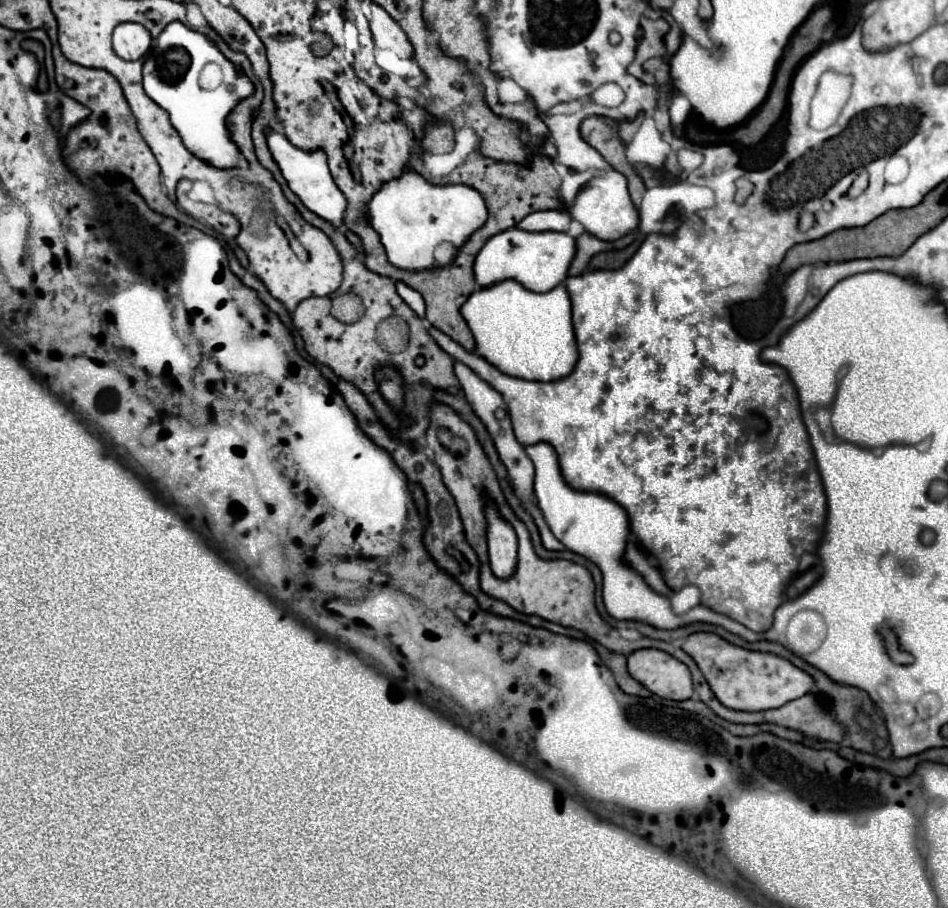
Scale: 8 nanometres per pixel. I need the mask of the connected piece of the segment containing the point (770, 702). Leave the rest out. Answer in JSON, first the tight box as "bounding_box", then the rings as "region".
{"bounding_box":[683,632,813,710],"region":[[[695,632],[685,638],[683,650],[697,662],[705,680],[709,682],[717,700],[733,710],[771,710],[781,708],[785,702],[805,696],[813,688],[813,678],[793,666],[789,660],[765,654],[765,652],[751,652],[739,646],[729,644],[717,634],[709,632]]]}

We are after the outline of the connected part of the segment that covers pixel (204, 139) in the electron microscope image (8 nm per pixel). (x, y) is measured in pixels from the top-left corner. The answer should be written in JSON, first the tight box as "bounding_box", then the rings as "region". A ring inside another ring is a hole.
{"bounding_box":[143,22,255,170],"region":[[[171,22],[169,26],[165,26],[165,30],[161,30],[161,34],[153,40],[153,46],[145,56],[143,88],[145,94],[169,114],[171,124],[181,122],[173,126],[181,136],[185,148],[193,156],[221,170],[249,166],[241,150],[237,150],[233,138],[229,138],[227,116],[241,100],[253,96],[255,86],[241,66],[233,64],[221,54],[221,50],[209,36],[191,30],[183,22]],[[207,62],[215,62],[223,70],[223,84],[217,90],[203,90],[199,86],[199,72]]]}

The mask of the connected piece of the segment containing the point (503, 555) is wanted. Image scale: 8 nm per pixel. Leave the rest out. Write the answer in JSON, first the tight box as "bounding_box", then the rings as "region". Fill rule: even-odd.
{"bounding_box":[485,502,517,578],"region":[[[493,502],[485,504],[485,518],[489,522],[487,526],[487,544],[489,544],[489,560],[491,560],[491,570],[499,578],[507,578],[513,574],[517,566],[517,534],[497,514],[497,508]]]}

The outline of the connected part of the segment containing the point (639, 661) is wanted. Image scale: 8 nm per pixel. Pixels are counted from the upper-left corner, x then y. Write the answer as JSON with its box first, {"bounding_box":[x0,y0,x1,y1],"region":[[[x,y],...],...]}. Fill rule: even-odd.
{"bounding_box":[627,650,693,700],"region":[[[637,650],[627,658],[629,674],[653,694],[667,700],[693,696],[693,682],[687,666],[661,650]]]}

